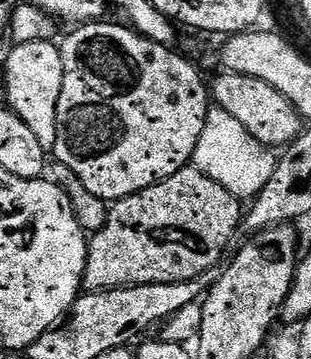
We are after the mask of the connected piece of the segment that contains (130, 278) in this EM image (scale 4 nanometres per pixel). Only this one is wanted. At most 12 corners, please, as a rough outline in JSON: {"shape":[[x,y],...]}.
{"shape":[[194,166],[111,204],[85,292],[190,281],[242,227]]}

